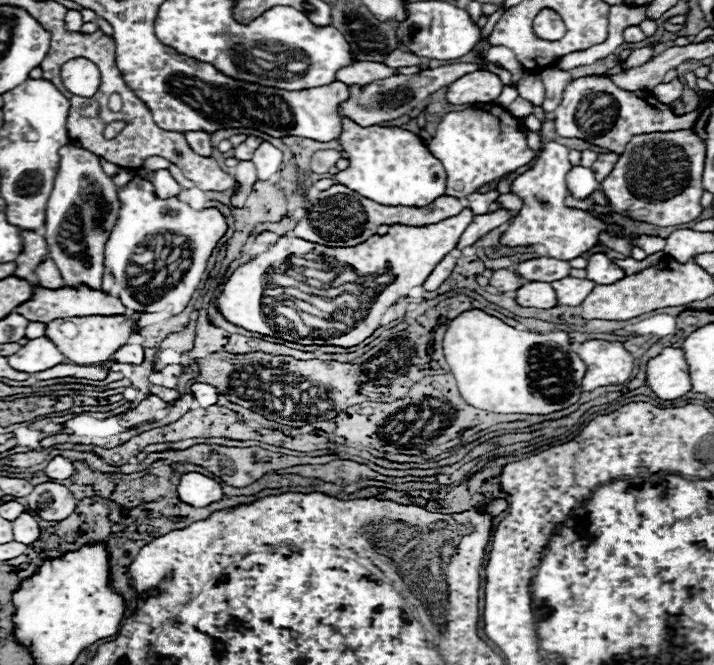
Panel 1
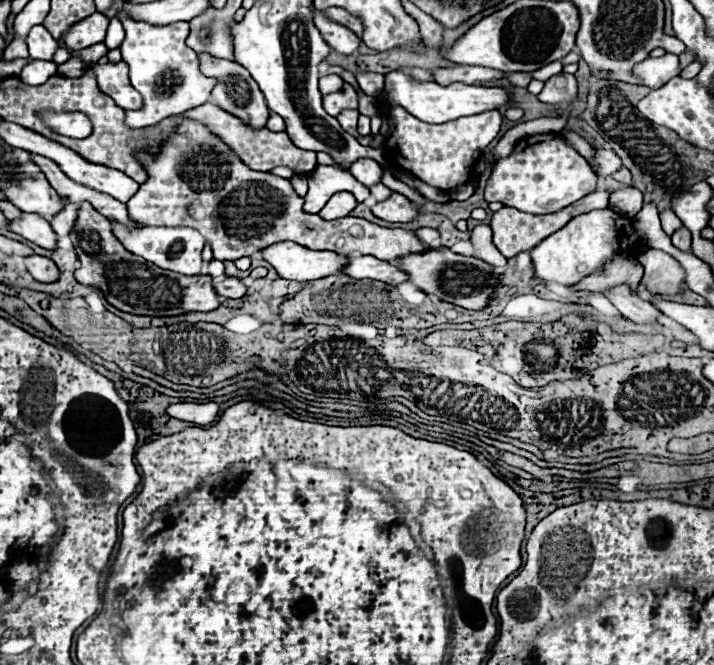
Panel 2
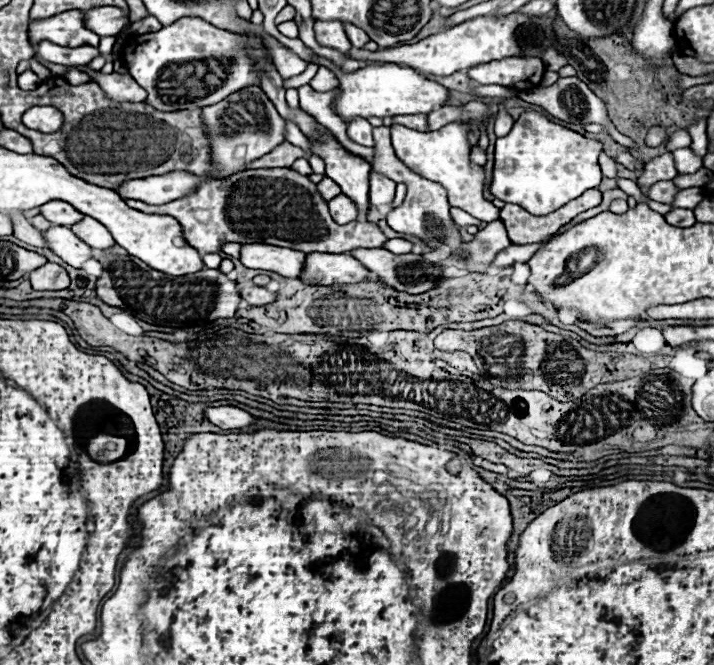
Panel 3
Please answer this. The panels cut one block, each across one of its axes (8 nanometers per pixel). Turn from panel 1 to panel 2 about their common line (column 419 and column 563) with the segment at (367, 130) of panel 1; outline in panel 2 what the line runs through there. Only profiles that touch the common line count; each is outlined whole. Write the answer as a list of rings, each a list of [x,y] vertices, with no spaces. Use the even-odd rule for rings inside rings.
[[[534,134],[520,138],[510,156],[500,158],[484,188],[486,202],[502,202],[528,214],[552,214],[596,190],[598,176],[584,156],[560,134]]]

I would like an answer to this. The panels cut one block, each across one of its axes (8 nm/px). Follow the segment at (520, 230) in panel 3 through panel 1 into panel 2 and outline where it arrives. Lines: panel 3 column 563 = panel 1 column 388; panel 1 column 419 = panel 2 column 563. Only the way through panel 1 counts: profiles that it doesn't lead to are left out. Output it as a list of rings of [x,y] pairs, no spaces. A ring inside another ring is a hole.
[[[592,192],[590,196],[584,196],[582,200],[576,200],[574,204],[554,212],[554,214],[542,214],[542,216],[536,216],[536,214],[528,214],[528,212],[520,212],[516,208],[508,208],[504,206],[502,210],[494,212],[492,220],[490,220],[490,226],[492,226],[492,232],[494,232],[494,246],[506,256],[506,258],[512,258],[520,252],[526,252],[526,250],[532,250],[536,244],[540,244],[546,236],[558,232],[566,222],[570,222],[574,216],[580,216],[584,212],[592,212],[592,210],[604,210],[608,208],[608,192]]]

